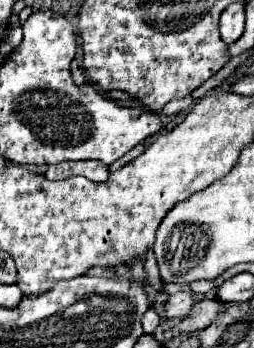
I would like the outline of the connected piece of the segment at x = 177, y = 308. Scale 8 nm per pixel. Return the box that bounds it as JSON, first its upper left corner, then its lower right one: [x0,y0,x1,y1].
[166,291,196,319]

